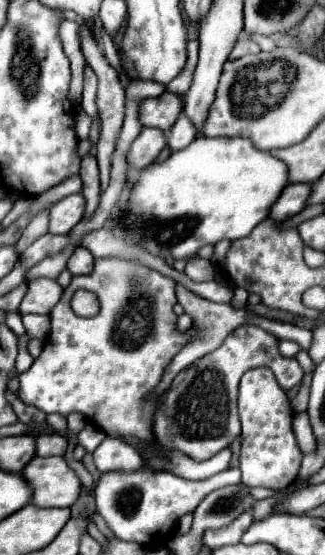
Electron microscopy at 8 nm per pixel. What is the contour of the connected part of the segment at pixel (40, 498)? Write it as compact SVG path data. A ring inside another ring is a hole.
M34 457L20 473L32 487L32 505L36 507L72 507L80 495L80 479L68 467L64 457Z

